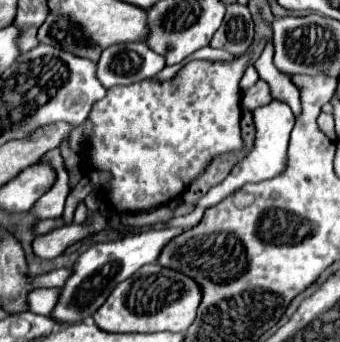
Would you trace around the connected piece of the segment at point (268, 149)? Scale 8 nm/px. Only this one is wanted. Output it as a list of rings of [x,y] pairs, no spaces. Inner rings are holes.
[[[272,100],[270,104],[266,106],[260,106],[254,110],[254,122],[256,122],[256,144],[252,148],[252,152],[234,166],[234,170],[228,174],[228,178],[210,188],[210,192],[206,196],[200,198],[196,210],[192,214],[186,214],[182,218],[172,218],[170,222],[166,222],[166,226],[182,226],[182,228],[192,228],[200,222],[206,206],[216,206],[222,198],[234,194],[236,190],[240,190],[244,184],[248,182],[262,182],[262,180],[270,180],[278,174],[284,172],[284,168],[288,166],[288,140],[290,140],[290,132],[292,132],[292,126],[294,126],[294,120],[292,120],[292,110],[286,102],[280,102],[280,100]]]

